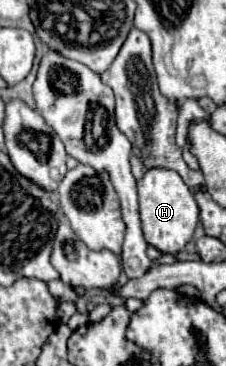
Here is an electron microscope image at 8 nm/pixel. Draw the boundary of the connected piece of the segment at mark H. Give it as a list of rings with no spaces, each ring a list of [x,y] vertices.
[[[164,168],[148,170],[136,182],[136,186],[138,186],[144,240],[164,254],[178,254],[192,240],[198,224],[198,206],[192,192],[176,172]]]

